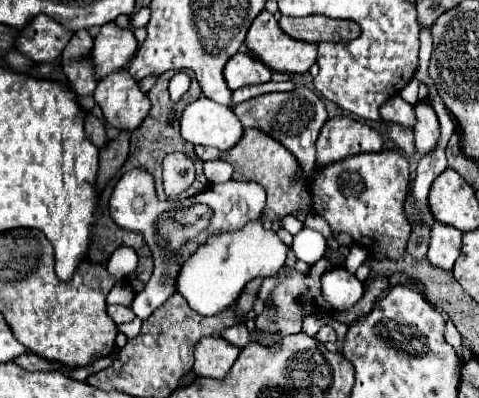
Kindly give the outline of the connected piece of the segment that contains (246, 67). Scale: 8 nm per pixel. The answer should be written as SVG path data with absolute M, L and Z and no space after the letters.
M237 52L227 62L223 74L225 74L227 86L231 86L231 90L271 80L271 68L249 52Z

